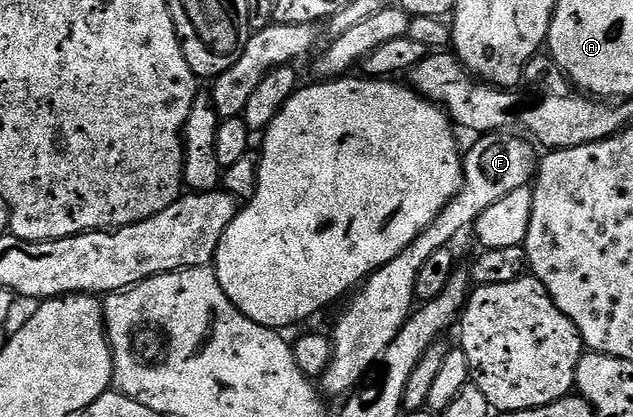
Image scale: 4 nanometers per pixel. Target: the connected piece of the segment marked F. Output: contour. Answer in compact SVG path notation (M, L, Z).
M484 133L472 148L467 148L463 156L464 181L460 184L460 192L452 202L446 204L438 217L426 228L414 242L409 244L394 261L382 265L368 276L359 288L356 300L348 307L348 312L330 331L332 341L332 359L325 369L322 382L323 390L332 395L347 396L352 386L371 369L381 362L384 350L394 341L394 337L402 329L414 307L416 294L414 281L418 281L418 269L438 249L455 244L463 227L471 228L476 218L490 205L502 201L514 189L522 189L533 182L534 172L538 166L537 148L527 138L519 139L512 133Z

